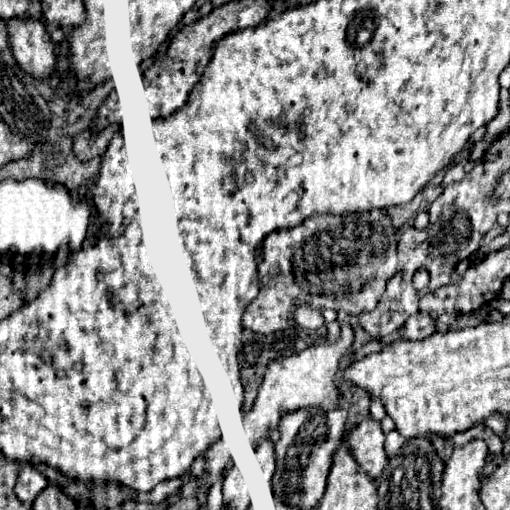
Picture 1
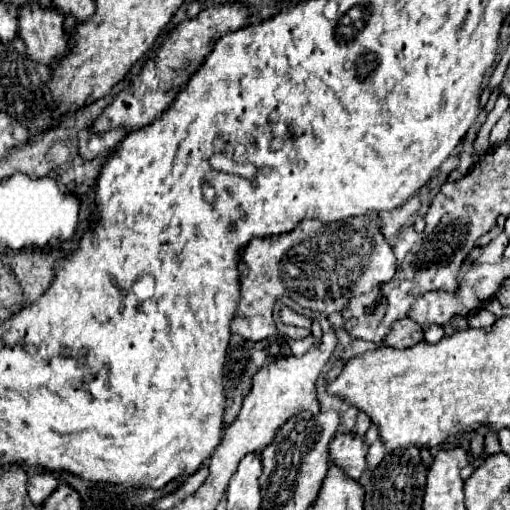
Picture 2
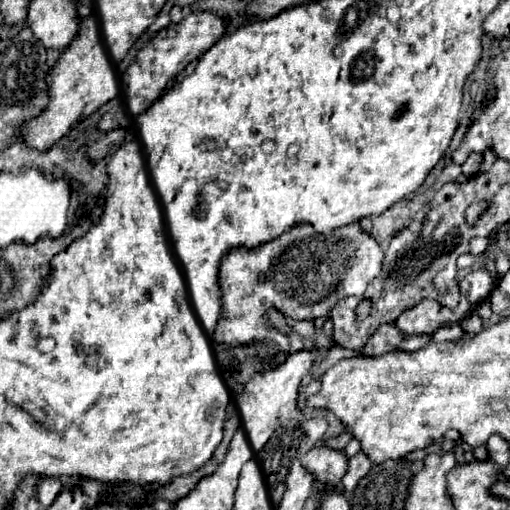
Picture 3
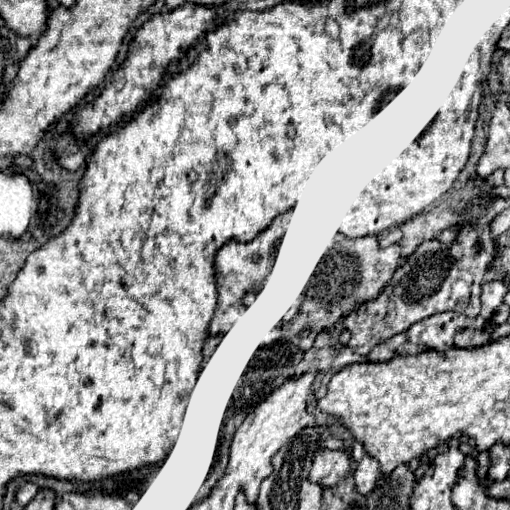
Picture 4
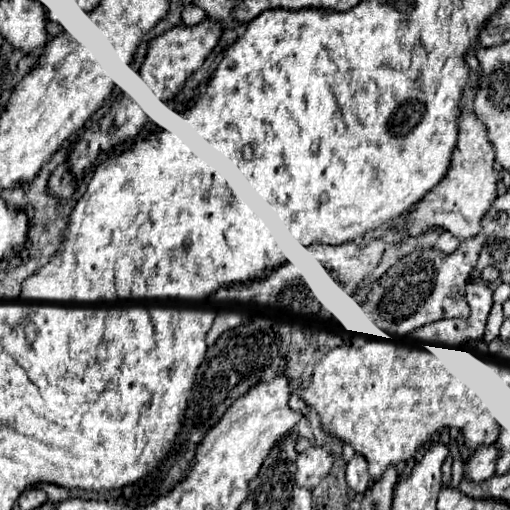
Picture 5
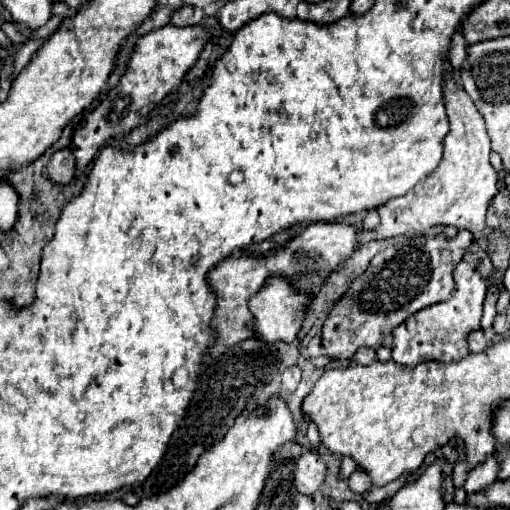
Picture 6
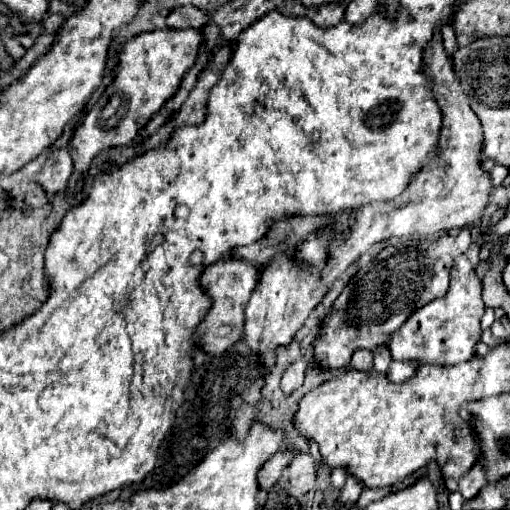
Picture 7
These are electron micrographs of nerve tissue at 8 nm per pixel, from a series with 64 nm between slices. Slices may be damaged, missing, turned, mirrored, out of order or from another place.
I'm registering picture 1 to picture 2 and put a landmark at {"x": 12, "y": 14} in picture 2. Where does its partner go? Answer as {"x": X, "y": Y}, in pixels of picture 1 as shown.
{"x": 0, "y": 18}

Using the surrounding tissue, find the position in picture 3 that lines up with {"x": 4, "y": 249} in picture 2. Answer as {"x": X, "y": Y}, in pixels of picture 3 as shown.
{"x": 14, "y": 246}

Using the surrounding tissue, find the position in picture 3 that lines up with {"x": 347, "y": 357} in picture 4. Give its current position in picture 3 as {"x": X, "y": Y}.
{"x": 331, "y": 356}

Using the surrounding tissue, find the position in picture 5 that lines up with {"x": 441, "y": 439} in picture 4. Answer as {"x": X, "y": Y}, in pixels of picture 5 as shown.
{"x": 431, "y": 431}

